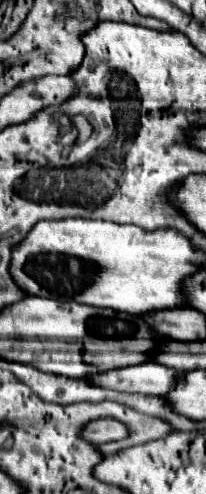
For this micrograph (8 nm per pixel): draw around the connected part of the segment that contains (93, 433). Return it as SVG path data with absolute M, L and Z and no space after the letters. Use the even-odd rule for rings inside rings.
M102 418L102 420L94 420L90 424L86 424L86 428L82 430L84 440L92 442L92 444L104 444L104 442L116 442L128 436L128 428L116 420L116 418Z

